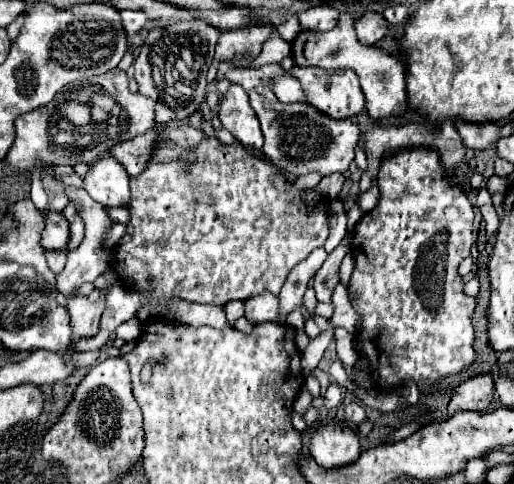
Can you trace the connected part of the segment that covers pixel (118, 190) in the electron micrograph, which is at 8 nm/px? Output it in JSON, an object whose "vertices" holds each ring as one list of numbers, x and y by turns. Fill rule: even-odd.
{"vertices":[[104,157,90,165,84,189,102,205,122,207,130,201,130,177,114,157]]}

